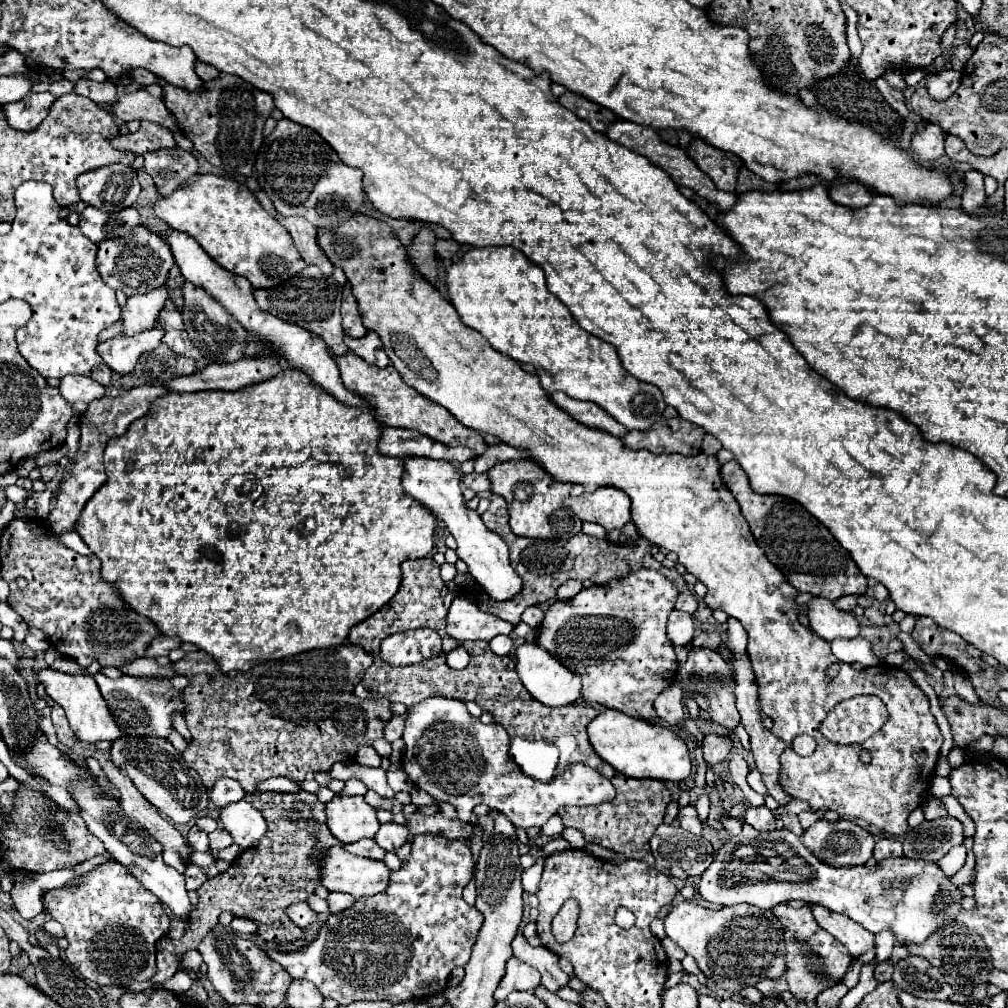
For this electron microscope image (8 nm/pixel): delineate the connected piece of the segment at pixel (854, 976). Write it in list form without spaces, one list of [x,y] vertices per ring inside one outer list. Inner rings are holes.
[[[853,961],[851,965],[849,965],[849,969],[847,969],[847,973],[845,973],[845,985],[849,987],[849,989],[853,989],[857,983],[859,983],[859,969],[861,969],[861,961]]]

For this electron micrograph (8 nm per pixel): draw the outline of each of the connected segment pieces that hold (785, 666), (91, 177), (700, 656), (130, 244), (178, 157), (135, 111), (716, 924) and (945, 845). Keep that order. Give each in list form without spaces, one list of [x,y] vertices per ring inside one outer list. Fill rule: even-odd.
[[[357,213],[357,217],[351,217],[337,229],[317,229],[317,245],[329,257],[333,267],[345,271],[349,283],[353,285],[353,295],[359,303],[363,325],[369,331],[379,333],[391,365],[399,371],[407,385],[411,385],[437,405],[445,407],[465,427],[495,435],[507,445],[529,451],[529,457],[561,483],[581,483],[585,491],[595,491],[599,487],[615,487],[625,491],[631,497],[633,525],[637,527],[639,535],[667,551],[677,553],[679,563],[685,565],[685,569],[703,585],[707,585],[709,591],[703,597],[707,599],[707,607],[711,609],[711,603],[719,603],[721,611],[743,625],[749,635],[747,653],[759,685],[761,711],[773,719],[771,731],[777,733],[777,737],[783,739],[787,745],[781,753],[781,785],[791,797],[809,801],[811,809],[831,809],[837,811],[841,817],[863,819],[889,835],[903,835],[909,829],[907,817],[913,809],[919,807],[923,795],[927,793],[939,759],[939,747],[943,745],[943,735],[935,723],[933,713],[929,711],[929,699],[903,669],[877,665],[853,671],[851,665],[841,663],[831,653],[829,641],[799,625],[799,607],[795,605],[797,589],[793,589],[793,585],[785,581],[783,573],[765,557],[763,549],[757,545],[745,517],[739,511],[735,497],[721,481],[721,463],[717,461],[717,457],[705,453],[683,457],[633,451],[625,447],[619,437],[577,423],[569,413],[565,413],[551,401],[545,389],[541,389],[537,375],[525,373],[517,361],[497,353],[485,341],[485,337],[461,325],[457,311],[441,295],[441,291],[435,285],[429,285],[425,277],[417,277],[417,273],[413,273],[413,265],[409,265],[409,257],[405,257],[405,245],[401,245],[395,231],[387,223]],[[831,663],[837,663],[841,667],[835,679],[829,679],[825,675],[825,669]],[[857,695],[881,697],[881,701],[889,709],[889,721],[883,725],[881,731],[877,731],[861,745],[829,743],[819,733],[819,723],[837,703]],[[799,735],[811,735],[817,741],[817,749],[811,757],[799,757],[793,751],[791,743]],[[861,749],[867,749],[871,753],[873,761],[869,765],[863,765],[859,761]]]
[[[117,163],[77,177],[77,191],[83,203],[105,213],[117,213],[137,201],[139,181],[133,167]]]
[[[691,649],[689,659],[679,667],[679,681],[683,681],[701,711],[709,715],[709,719],[729,731],[739,725],[739,713],[735,707],[735,689],[733,689],[733,665],[727,663],[719,653],[711,649]]]
[[[139,225],[133,235],[129,237],[117,237],[109,241],[97,243],[97,269],[103,277],[103,281],[111,289],[123,291],[127,297],[149,293],[151,289],[157,289],[165,283],[169,269],[175,265],[173,253],[169,245],[153,231],[149,231],[145,225]]]
[[[181,147],[145,153],[145,171],[153,177],[157,191],[171,195],[185,179],[197,173],[197,159]]]
[[[145,89],[125,93],[117,103],[111,105],[111,113],[117,115],[121,121],[131,121],[131,119],[149,119],[153,123],[165,125],[171,131],[177,131],[175,117],[171,111],[165,107],[163,99],[157,99],[149,95]]]
[[[683,901],[671,907],[663,923],[667,937],[687,955],[693,955],[701,973],[719,989],[737,995],[745,985],[755,985],[761,979],[775,981],[785,973],[783,929],[769,909],[753,905],[705,909],[697,903]]]
[[[941,817],[937,821],[923,821],[903,837],[903,855],[909,859],[939,861],[951,847],[963,843],[963,825],[955,817]]]

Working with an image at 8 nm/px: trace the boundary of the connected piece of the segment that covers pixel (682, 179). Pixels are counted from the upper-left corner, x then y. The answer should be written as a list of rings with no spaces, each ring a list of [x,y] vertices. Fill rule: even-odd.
[[[619,119],[619,121],[615,121],[615,123],[605,131],[605,135],[607,135],[611,141],[615,141],[615,143],[619,143],[619,145],[623,145],[623,147],[627,147],[627,149],[631,149],[631,151],[635,151],[635,153],[639,153],[639,155],[643,155],[643,157],[647,157],[653,165],[657,165],[659,169],[663,169],[665,173],[669,173],[669,177],[671,177],[677,185],[689,187],[689,189],[693,189],[695,193],[699,193],[701,197],[711,199],[711,201],[717,205],[717,209],[725,209],[725,211],[727,211],[729,205],[731,205],[731,207],[735,205],[733,201],[737,199],[737,195],[733,195],[733,193],[719,193],[719,191],[715,189],[713,181],[709,181],[709,177],[705,177],[705,173],[701,173],[701,169],[697,169],[695,161],[691,161],[683,149],[671,147],[671,145],[663,143],[655,129],[649,129],[649,127],[643,127],[643,125],[637,125],[637,123]]]

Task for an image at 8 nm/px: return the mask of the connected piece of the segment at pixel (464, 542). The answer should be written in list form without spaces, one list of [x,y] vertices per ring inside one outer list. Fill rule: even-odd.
[[[409,457],[409,459],[405,459],[403,487],[411,497],[421,501],[439,519],[443,519],[445,527],[457,541],[459,559],[463,559],[467,563],[469,573],[475,577],[475,581],[483,587],[483,591],[493,601],[509,601],[520,592],[523,581],[509,565],[509,549],[507,549],[505,541],[483,525],[477,511],[469,511],[465,507],[465,501],[461,495],[461,475],[459,475],[457,467],[453,467],[447,461]]]

